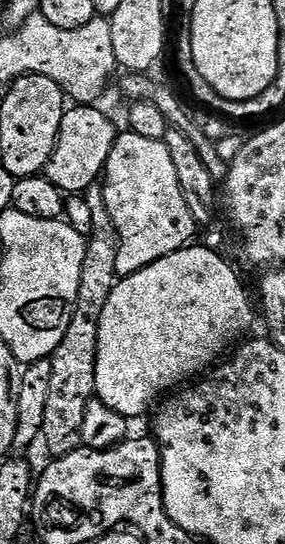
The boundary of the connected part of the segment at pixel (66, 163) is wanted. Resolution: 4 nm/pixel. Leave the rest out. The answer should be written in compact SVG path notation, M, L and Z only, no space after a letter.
M79 104L67 108L60 123L60 135L56 147L48 159L44 176L59 189L63 195L82 195L91 185L103 176L108 155L112 155L114 140L119 130L98 110L89 104Z

